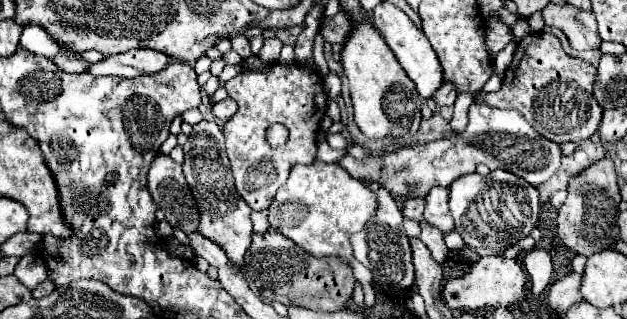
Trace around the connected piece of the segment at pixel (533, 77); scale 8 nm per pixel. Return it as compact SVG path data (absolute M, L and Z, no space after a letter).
M545 31L529 33L515 47L513 65L509 65L505 73L503 87L497 93L479 95L477 101L485 101L497 109L519 111L541 137L557 145L567 141L579 143L599 129L603 113L593 95L595 75L597 69L583 59L569 57L555 35Z

